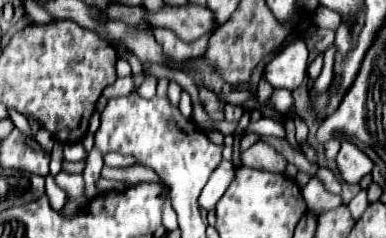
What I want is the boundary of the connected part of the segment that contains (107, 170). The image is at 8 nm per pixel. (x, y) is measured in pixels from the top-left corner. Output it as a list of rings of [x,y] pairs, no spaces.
[[[131,165],[129,169],[119,169],[119,167],[103,167],[101,171],[103,177],[107,179],[117,179],[117,181],[125,181],[129,185],[139,182],[159,183],[167,188],[167,197],[170,198],[170,188],[165,182],[149,167],[145,165]]]

